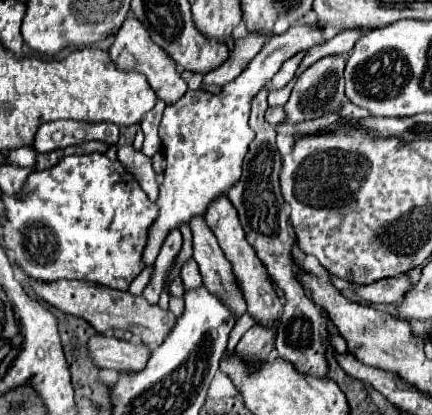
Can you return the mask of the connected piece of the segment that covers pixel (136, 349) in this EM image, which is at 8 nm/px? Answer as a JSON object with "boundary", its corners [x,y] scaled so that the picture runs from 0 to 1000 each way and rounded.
{"boundary":[[[222,805],[204,819],[204,853],[227,887],[259,887],[269,896],[301,896],[333,887],[347,858],[347,839],[324,824],[292,824]]]}

